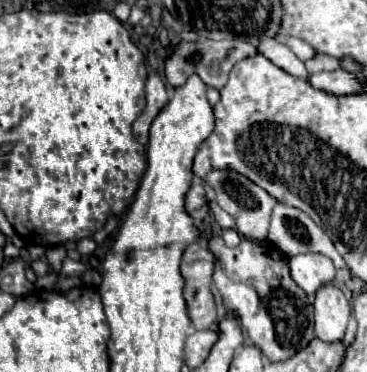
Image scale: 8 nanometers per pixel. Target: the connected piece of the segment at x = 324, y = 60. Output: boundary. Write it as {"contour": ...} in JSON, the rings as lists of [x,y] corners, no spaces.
{"contour":[[[316,53],[312,59],[306,61],[306,69],[310,73],[318,73],[318,71],[324,71],[324,69],[338,69],[340,63],[334,59],[334,57],[328,57],[324,53]]]}

